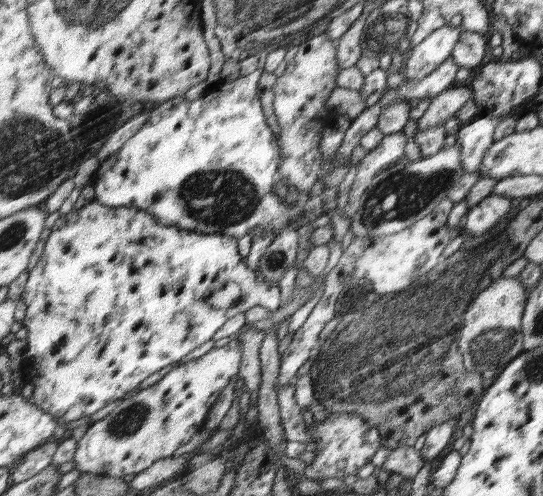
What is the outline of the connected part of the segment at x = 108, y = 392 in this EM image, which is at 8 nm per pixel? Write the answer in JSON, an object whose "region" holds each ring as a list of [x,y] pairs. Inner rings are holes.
{"region":[[[98,200],[82,210],[74,208],[55,223],[47,240],[44,256],[31,270],[29,283],[21,300],[28,305],[27,317],[22,322],[22,325],[25,325],[29,331],[27,354],[34,357],[40,366],[36,378],[31,382],[35,386],[32,400],[37,407],[49,411],[50,414],[62,416],[66,422],[98,413],[109,406],[110,402],[126,398],[152,374],[164,370],[170,364],[180,362],[184,356],[188,356],[196,348],[210,342],[216,331],[233,316],[242,314],[254,306],[263,306],[272,312],[280,306],[278,283],[264,280],[258,272],[254,272],[247,264],[244,264],[242,256],[234,250],[236,237],[225,234],[204,234],[186,230],[180,226],[166,226],[154,216],[155,214],[150,211],[138,207],[108,206]]]}

